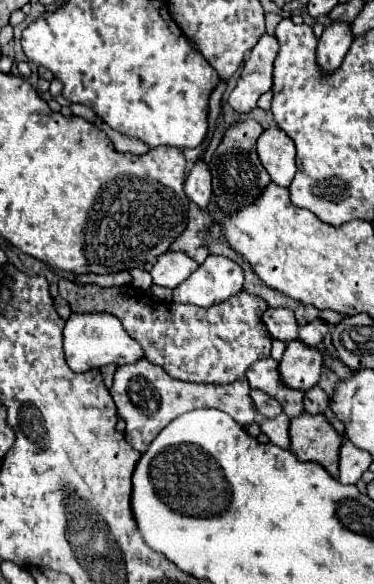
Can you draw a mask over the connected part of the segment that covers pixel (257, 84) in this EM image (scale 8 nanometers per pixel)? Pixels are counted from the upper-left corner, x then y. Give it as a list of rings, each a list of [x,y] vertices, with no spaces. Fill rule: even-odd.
[[[264,34],[258,44],[250,50],[248,60],[244,62],[242,74],[236,88],[230,92],[228,104],[240,112],[252,112],[258,108],[258,98],[272,90],[272,62],[278,54],[278,40],[270,34]]]

